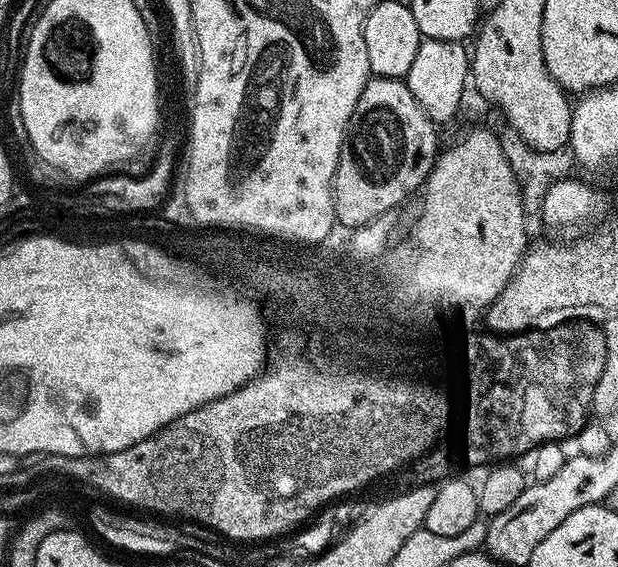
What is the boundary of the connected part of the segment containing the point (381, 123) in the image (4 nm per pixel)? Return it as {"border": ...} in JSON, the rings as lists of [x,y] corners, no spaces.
{"border":[[[371,77],[365,84],[365,92],[361,92],[361,100],[357,100],[357,108],[353,108],[337,160],[333,187],[336,223],[346,228],[364,226],[375,218],[390,215],[390,210],[401,205],[411,193],[412,197],[422,187],[440,153],[441,145],[435,130],[436,123],[432,122],[421,104],[413,100],[413,92],[409,92],[404,79]]]}

